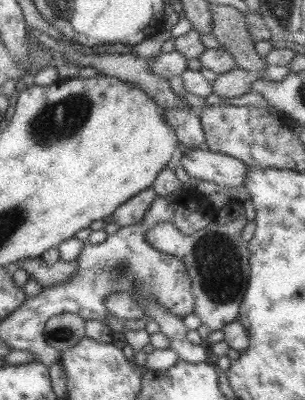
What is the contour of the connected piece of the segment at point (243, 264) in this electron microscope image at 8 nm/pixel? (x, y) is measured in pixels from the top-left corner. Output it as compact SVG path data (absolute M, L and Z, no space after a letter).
M229 204L229 222L207 224L198 231L184 235L171 222L159 222L145 231L145 240L159 252L183 261L189 275L189 286L195 297L193 314L211 330L221 330L238 318L238 307L249 280L249 251L241 239L241 229L247 224L241 204Z

